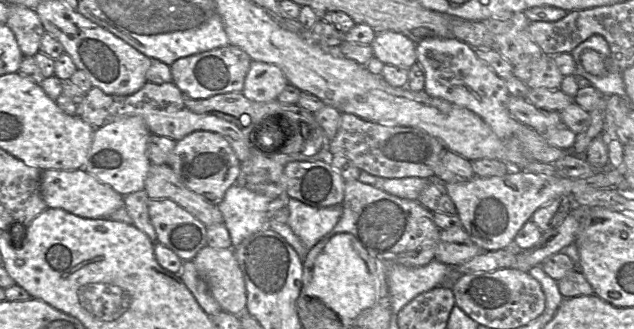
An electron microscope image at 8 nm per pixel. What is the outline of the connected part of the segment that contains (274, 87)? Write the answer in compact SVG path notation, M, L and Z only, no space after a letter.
M251 60L242 93L255 102L271 102L278 99L288 83L287 78L277 66Z

